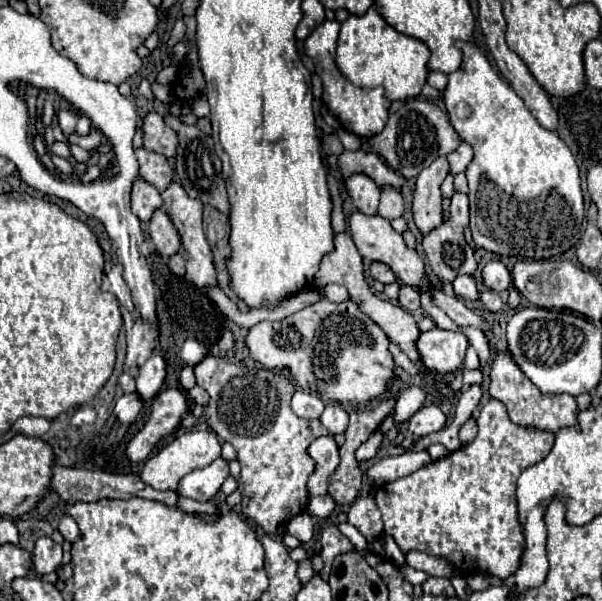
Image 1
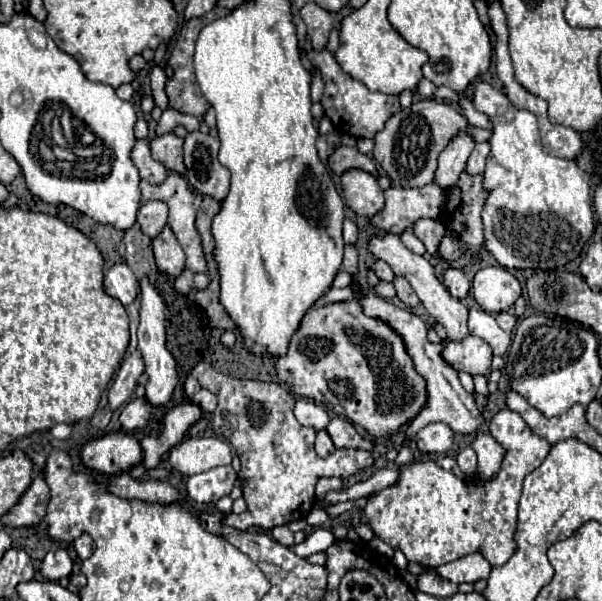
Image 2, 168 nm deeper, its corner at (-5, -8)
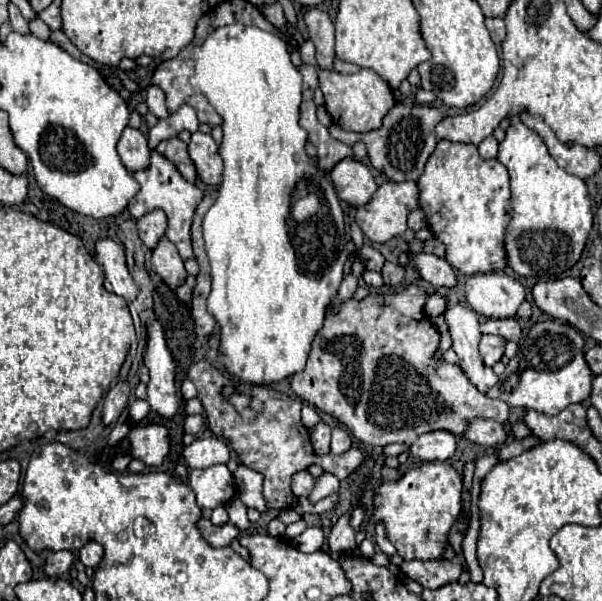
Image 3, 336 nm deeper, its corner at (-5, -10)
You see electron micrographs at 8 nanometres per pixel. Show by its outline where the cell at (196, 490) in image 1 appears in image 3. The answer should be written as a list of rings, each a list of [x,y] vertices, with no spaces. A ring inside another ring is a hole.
[[[216,464],[210,468],[202,468],[202,470],[192,470],[188,480],[190,480],[190,488],[196,494],[200,508],[214,510],[216,506],[228,504],[236,494],[234,476],[226,468],[226,464]]]

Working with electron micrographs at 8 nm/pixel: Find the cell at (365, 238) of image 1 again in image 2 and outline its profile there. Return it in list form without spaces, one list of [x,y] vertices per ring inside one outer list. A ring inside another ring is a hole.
[[[378,234],[378,236],[374,236],[374,238],[370,240],[370,252],[372,252],[376,258],[388,262],[396,276],[404,276],[404,278],[410,282],[410,286],[414,288],[414,292],[416,292],[418,298],[422,300],[422,304],[424,304],[424,308],[428,310],[428,314],[430,314],[438,324],[444,326],[444,330],[446,330],[450,342],[460,342],[460,340],[464,340],[464,338],[470,334],[470,332],[468,332],[468,308],[466,308],[466,304],[450,296],[450,292],[446,290],[446,286],[436,278],[432,264],[430,264],[424,256],[418,256],[418,254],[410,252],[410,250],[402,244],[400,236],[396,236],[396,234],[384,234],[384,236]]]

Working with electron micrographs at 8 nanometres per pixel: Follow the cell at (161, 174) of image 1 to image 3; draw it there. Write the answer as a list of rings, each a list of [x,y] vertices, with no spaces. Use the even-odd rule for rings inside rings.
[[[126,128],[120,142],[118,142],[118,154],[122,158],[122,164],[130,172],[146,170],[150,166],[150,148],[148,140],[140,130]]]

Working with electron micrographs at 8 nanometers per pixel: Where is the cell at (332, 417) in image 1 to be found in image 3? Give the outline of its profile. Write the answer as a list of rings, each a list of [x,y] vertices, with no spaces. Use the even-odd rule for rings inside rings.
[[[336,426],[336,428],[332,430],[332,452],[334,452],[334,454],[342,454],[342,452],[350,450],[350,446],[352,446],[350,432],[344,430],[344,428],[340,428],[340,426]]]

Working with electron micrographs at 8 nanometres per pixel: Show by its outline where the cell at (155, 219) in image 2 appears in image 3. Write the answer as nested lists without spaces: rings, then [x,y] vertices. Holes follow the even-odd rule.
[[[152,210],[148,212],[146,216],[142,216],[138,220],[138,232],[140,232],[140,238],[142,242],[148,246],[148,248],[154,248],[156,242],[164,236],[166,232],[166,214],[164,210]]]

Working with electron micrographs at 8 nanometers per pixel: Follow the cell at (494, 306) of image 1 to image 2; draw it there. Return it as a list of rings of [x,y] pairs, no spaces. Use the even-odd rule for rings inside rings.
[[[500,312],[500,314],[496,316],[496,322],[498,322],[498,326],[500,326],[502,330],[506,330],[506,332],[510,334],[510,332],[514,330],[518,318],[516,318],[514,314],[510,314],[510,312]]]

